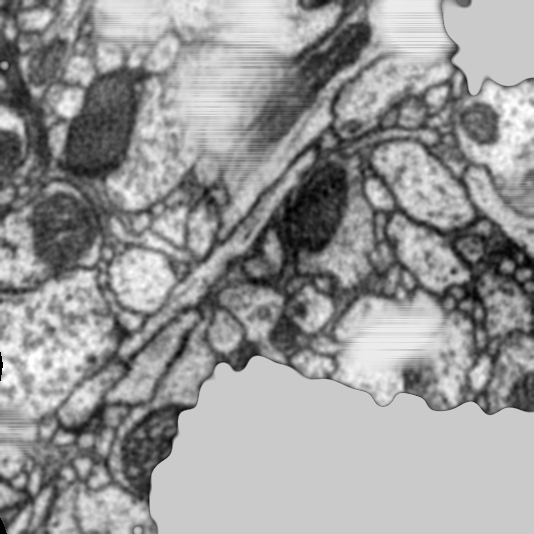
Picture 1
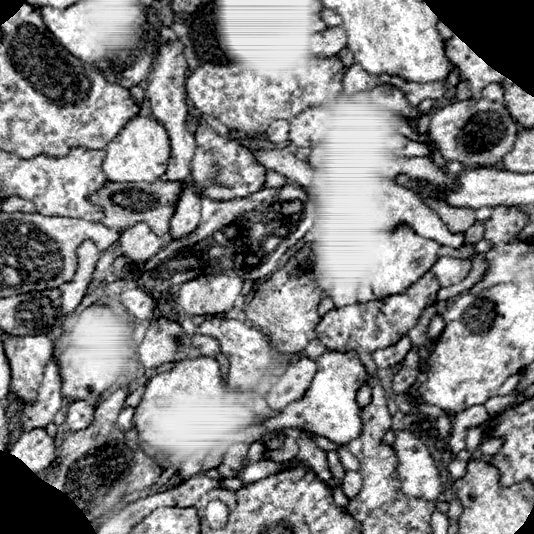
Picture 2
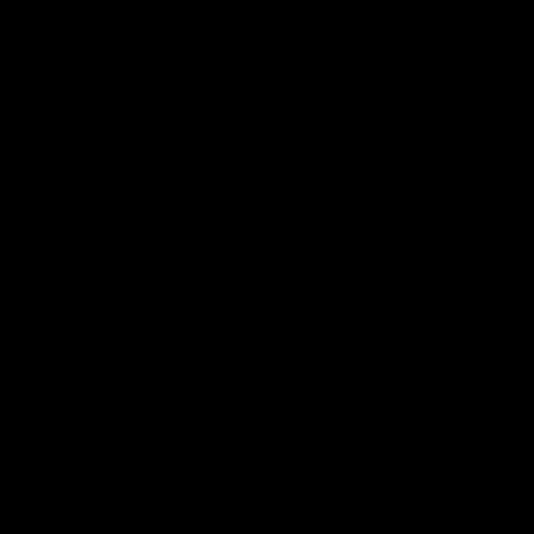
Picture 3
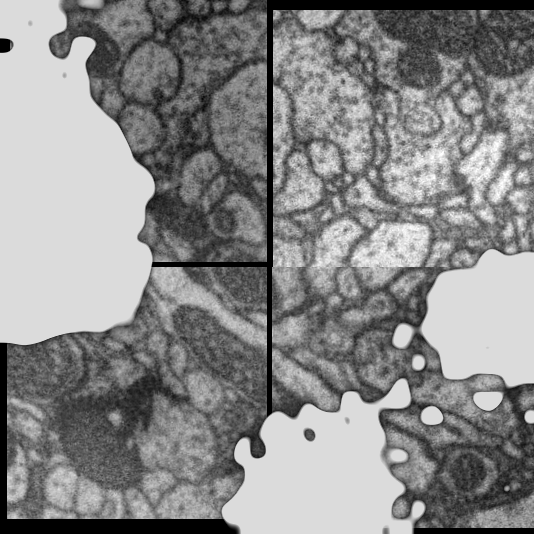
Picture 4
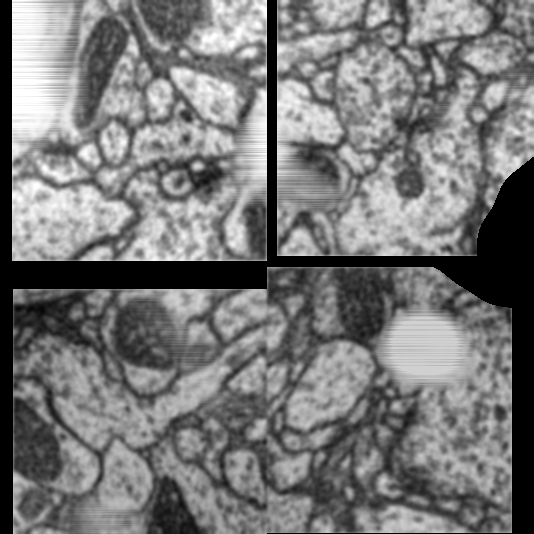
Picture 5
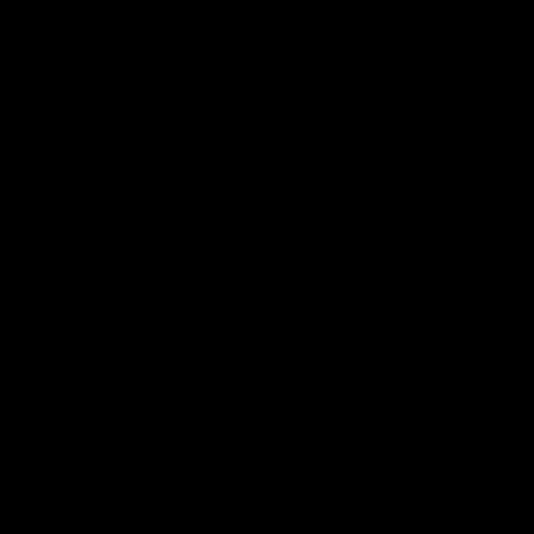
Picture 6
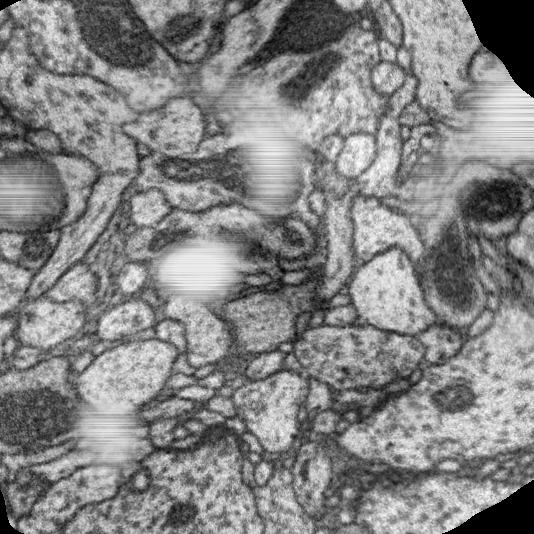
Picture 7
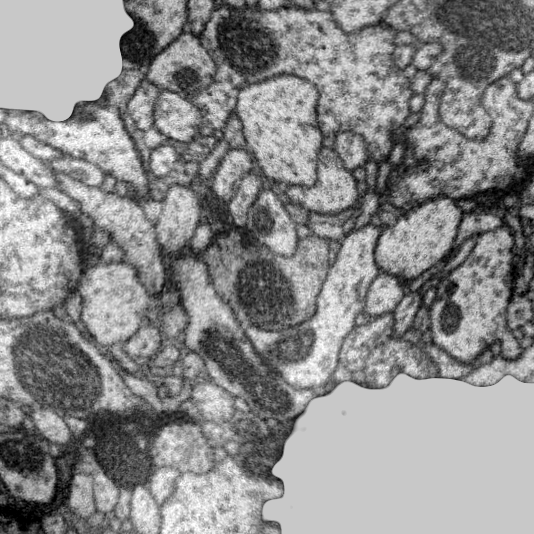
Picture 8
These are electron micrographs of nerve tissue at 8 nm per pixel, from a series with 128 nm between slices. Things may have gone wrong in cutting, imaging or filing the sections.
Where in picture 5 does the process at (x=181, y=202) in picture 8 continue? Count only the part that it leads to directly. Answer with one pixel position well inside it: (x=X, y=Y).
(x=190, y=443)

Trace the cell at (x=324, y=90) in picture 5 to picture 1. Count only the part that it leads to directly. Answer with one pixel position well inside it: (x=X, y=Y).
(x=377, y=191)

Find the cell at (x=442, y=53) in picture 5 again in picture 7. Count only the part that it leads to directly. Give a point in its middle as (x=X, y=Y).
(x=326, y=422)

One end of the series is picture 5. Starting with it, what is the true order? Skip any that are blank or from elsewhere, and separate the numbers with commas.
5, 7, 2, 1, 4, 8

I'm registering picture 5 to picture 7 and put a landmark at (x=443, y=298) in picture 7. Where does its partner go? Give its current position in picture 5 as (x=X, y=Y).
(x=321, y=167)

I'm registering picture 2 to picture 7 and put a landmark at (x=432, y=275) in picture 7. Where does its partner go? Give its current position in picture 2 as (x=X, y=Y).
(x=423, y=212)

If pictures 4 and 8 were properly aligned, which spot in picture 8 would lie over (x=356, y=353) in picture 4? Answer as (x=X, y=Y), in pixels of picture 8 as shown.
(x=372, y=370)

